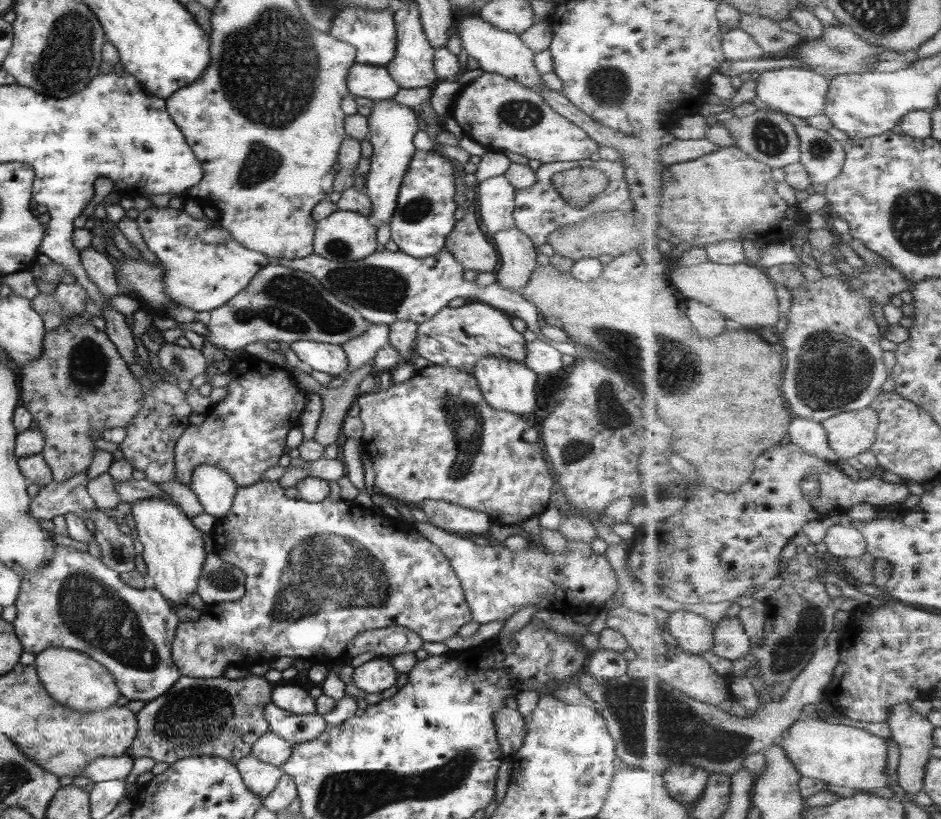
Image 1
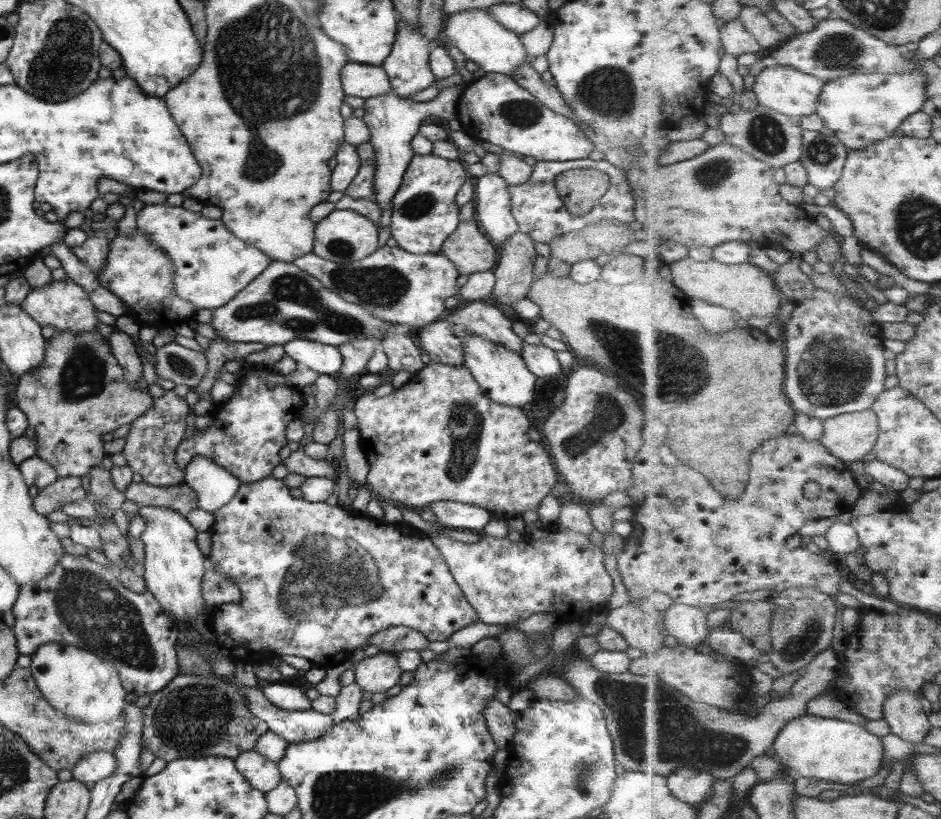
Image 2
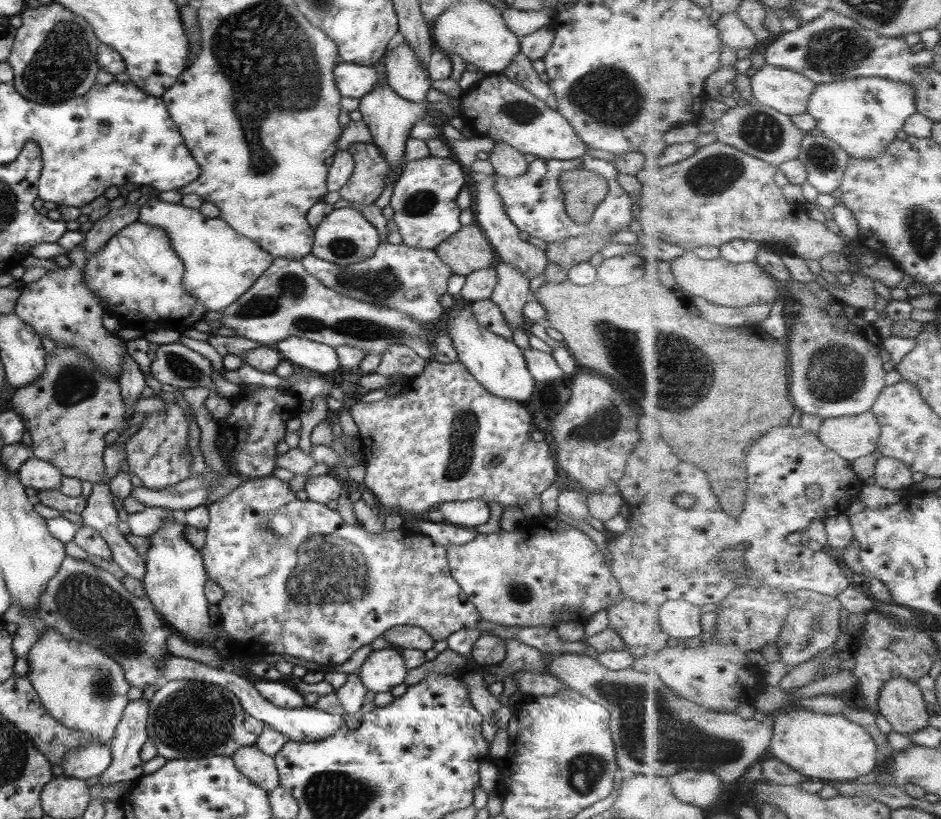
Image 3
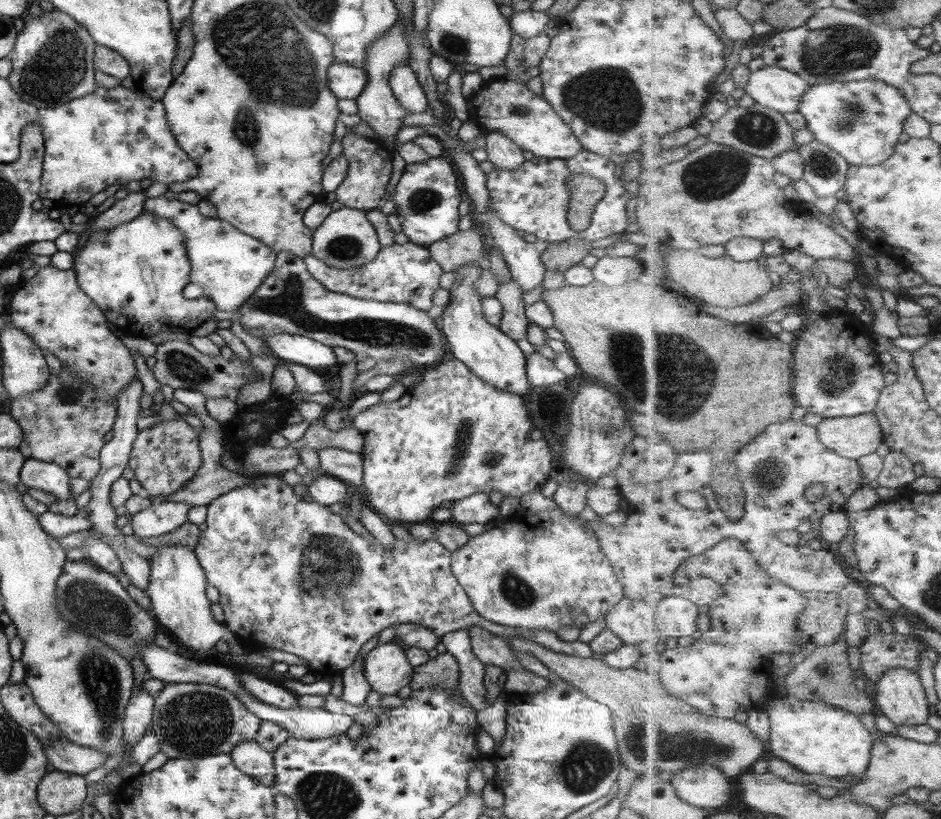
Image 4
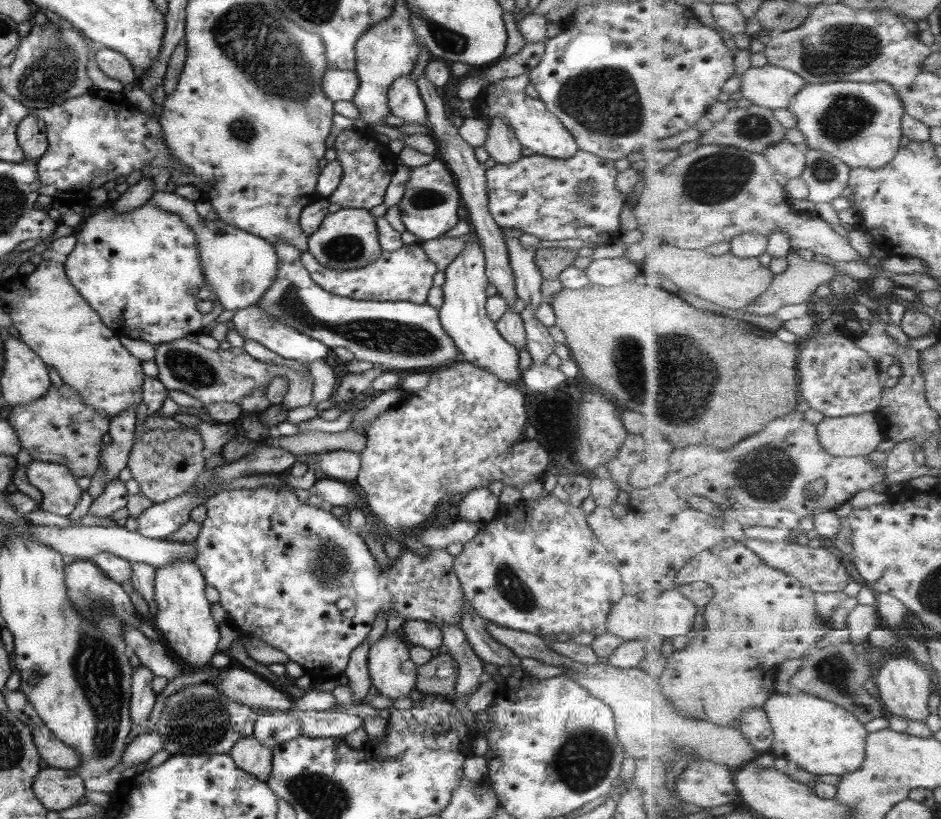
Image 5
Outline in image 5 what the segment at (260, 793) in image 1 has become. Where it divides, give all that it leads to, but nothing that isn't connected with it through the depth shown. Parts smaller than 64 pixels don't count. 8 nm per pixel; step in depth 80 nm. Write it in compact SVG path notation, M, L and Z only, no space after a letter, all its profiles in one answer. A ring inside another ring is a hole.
M253 736L237 740L228 755L237 768L264 783L272 772L272 749L263 746Z

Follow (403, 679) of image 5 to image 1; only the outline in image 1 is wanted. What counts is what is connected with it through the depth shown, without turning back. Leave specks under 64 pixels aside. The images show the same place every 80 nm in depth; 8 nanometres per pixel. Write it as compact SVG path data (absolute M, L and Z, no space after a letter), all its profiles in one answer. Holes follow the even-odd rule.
M375 656L353 669L352 684L367 694L380 693L394 689L397 677L390 658Z

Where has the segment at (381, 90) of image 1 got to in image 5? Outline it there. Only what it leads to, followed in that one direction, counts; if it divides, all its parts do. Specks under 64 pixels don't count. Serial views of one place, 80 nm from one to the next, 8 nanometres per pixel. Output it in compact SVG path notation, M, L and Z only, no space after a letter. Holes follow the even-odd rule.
M327 69L320 80L320 91L331 102L339 100L349 102L356 91L357 85L358 80L353 71Z

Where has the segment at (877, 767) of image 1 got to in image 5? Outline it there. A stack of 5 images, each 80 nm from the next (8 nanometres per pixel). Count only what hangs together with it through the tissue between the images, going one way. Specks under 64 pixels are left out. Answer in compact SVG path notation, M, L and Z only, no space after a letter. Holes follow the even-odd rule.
M799 691L776 693L767 700L763 708L774 728L776 737L771 750L778 758L796 762L807 772L816 775L843 776L863 767L871 732L865 730L865 722L848 709L833 701Z

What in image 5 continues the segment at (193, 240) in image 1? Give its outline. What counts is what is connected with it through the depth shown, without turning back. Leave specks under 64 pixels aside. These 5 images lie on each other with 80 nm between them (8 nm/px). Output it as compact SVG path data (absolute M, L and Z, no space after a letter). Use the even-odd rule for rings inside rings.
M165 190L154 191L149 198L149 204L162 211L178 214L182 222L194 232L198 242L200 267L208 291L218 298L224 310L238 311L256 304L276 279L278 260L274 246L260 236L253 236L219 219L202 223L195 213L194 203Z

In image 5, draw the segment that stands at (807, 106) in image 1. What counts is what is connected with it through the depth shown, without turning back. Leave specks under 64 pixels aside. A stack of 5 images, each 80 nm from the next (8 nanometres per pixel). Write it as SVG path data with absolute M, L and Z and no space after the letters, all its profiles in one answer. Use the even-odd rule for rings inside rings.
M767 64L762 68L749 68L741 79L742 96L753 105L763 105L773 110L791 108L792 100L807 84L807 81L792 69L772 66Z

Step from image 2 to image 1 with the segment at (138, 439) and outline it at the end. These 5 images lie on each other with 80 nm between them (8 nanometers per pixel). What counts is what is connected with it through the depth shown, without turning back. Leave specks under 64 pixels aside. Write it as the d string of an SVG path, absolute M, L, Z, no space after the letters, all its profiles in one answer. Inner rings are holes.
M161 381L152 382L153 389L144 389L141 398L141 409L137 410L129 424L125 424L125 438L119 444L123 458L131 464L133 470L143 472L145 479L158 485L175 480L174 447L176 440L190 426L191 408L187 404L186 394L177 388Z

